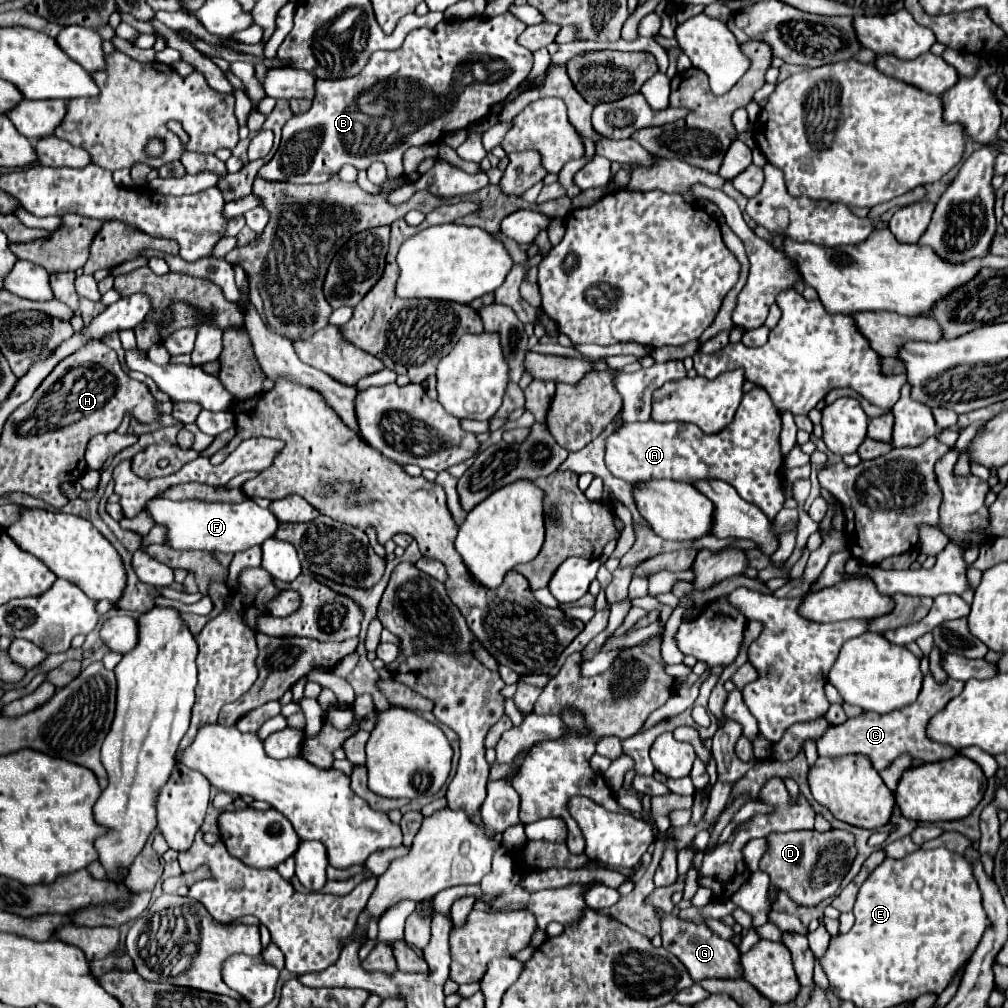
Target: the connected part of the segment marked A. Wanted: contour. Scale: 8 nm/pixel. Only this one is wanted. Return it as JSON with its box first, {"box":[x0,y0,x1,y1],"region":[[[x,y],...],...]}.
{"box":[604,387,786,521],"region":[[[754,387],[750,393],[744,395],[734,421],[716,435],[706,435],[692,423],[656,423],[652,419],[646,423],[628,423],[608,435],[604,443],[604,461],[614,477],[620,477],[628,483],[648,479],[674,479],[684,483],[692,483],[696,479],[722,479],[730,483],[744,501],[758,505],[770,521],[774,521],[776,513],[786,501],[784,479],[780,475],[784,465],[784,457],[780,451],[780,413],[772,405],[768,393],[760,387]]]}

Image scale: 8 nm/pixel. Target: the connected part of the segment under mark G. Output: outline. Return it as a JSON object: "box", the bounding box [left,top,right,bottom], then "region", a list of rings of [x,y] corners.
{"box":[660,911,742,983],"region":[[[660,911],[660,917],[662,917],[662,931],[660,931],[662,947],[672,951],[688,967],[688,971],[696,983],[700,979],[708,979],[708,977],[716,977],[716,979],[740,979],[742,977],[740,951],[736,949],[736,945],[720,939],[716,933],[712,933],[704,925],[680,921],[672,913]]]}

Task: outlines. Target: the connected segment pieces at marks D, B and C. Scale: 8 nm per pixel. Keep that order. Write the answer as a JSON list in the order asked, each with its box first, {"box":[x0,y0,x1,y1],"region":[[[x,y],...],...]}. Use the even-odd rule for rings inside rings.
[{"box":[760,829,856,907],"region":[[[830,829],[828,833],[818,833],[818,831],[772,833],[768,837],[768,851],[760,861],[760,869],[768,873],[770,883],[786,891],[790,899],[794,899],[800,905],[812,907],[836,893],[840,881],[850,871],[854,857],[856,857],[854,837],[848,831]],[[814,869],[816,869],[816,881],[812,881]]]},{"box":[258,11,532,183],"region":[[[508,11],[498,17],[484,19],[444,19],[434,29],[420,27],[408,33],[404,45],[398,51],[376,51],[362,73],[356,77],[316,81],[316,97],[312,101],[312,109],[292,117],[284,125],[280,147],[274,157],[258,171],[258,177],[266,181],[324,183],[332,175],[336,175],[342,165],[368,169],[374,161],[382,161],[386,165],[390,179],[400,177],[404,173],[402,155],[406,149],[424,143],[438,143],[446,133],[466,129],[486,119],[492,107],[504,101],[506,95],[528,77],[532,69],[532,53],[518,45],[518,35],[524,29],[526,25]],[[396,91],[410,91],[410,101],[396,97]]]},{"box":[816,673,964,769],"region":[[[928,673],[924,677],[924,685],[922,691],[918,695],[918,699],[912,705],[906,705],[904,709],[896,709],[896,713],[886,713],[886,715],[878,715],[878,713],[864,713],[856,719],[848,719],[842,725],[834,725],[830,727],[822,739],[818,739],[816,747],[818,747],[818,755],[820,757],[844,757],[844,755],[864,755],[872,761],[874,769],[884,769],[888,767],[900,753],[912,753],[914,763],[932,763],[932,761],[942,761],[942,759],[950,759],[956,755],[956,751],[950,745],[940,745],[936,741],[930,741],[930,737],[926,735],[926,727],[928,721],[942,711],[954,697],[958,697],[964,689],[962,681],[956,679],[948,679],[944,685],[938,685],[932,675]]]}]

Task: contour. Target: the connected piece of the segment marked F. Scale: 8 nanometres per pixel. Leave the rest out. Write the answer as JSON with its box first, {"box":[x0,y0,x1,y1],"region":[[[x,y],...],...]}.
{"box":[146,499,280,553],"region":[[[150,499],[146,511],[154,517],[156,523],[168,527],[168,545],[174,549],[238,553],[254,545],[262,545],[268,537],[276,533],[280,525],[270,509],[260,509],[252,499],[246,499],[242,503]]]}

